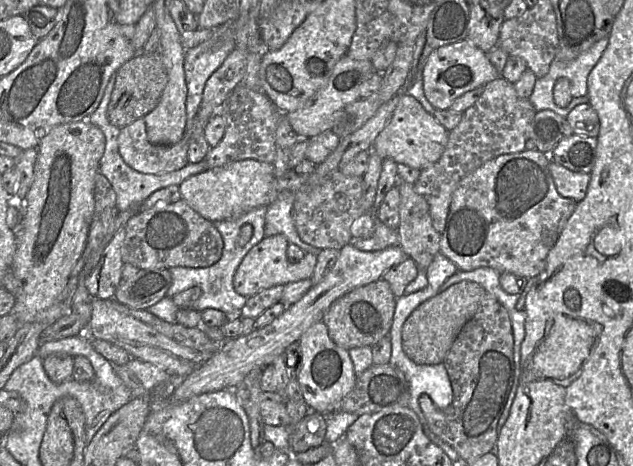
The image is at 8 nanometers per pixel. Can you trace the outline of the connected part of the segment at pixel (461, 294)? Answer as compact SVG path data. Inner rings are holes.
M461 281L417 306L402 327L402 349L418 365L442 363L463 326L475 315L486 290L477 282Z

